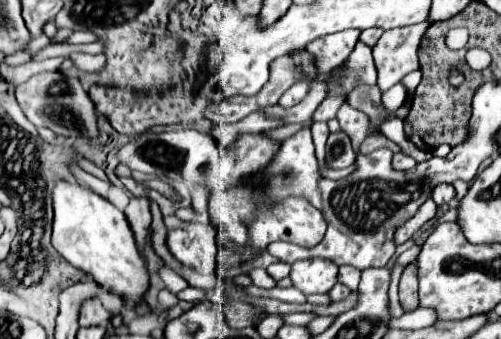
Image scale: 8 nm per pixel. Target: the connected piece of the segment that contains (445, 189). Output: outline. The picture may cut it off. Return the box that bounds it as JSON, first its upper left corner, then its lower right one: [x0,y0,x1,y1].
[432,183,454,205]

